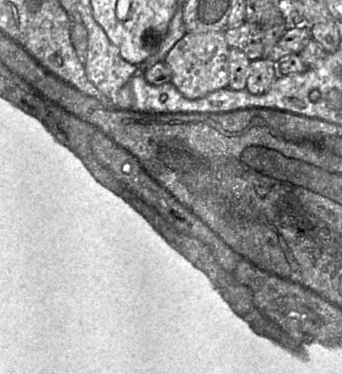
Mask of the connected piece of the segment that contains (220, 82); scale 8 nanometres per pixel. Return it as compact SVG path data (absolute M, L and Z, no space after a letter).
M222 31L185 33L163 61L171 70L170 83L188 99L197 99L218 89L228 88L229 48Z

